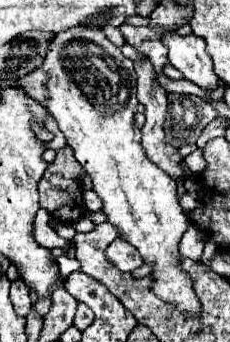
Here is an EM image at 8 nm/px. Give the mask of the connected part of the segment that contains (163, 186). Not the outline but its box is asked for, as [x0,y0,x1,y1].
[21,28,203,314]

